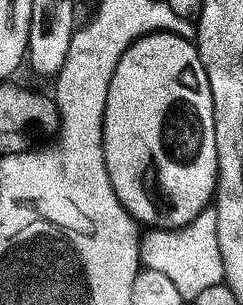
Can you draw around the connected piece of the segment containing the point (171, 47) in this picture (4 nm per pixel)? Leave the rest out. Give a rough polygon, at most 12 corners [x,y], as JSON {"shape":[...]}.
{"shape":[[141,37],[103,115],[104,160],[140,226],[217,196],[209,74],[194,43]]}

